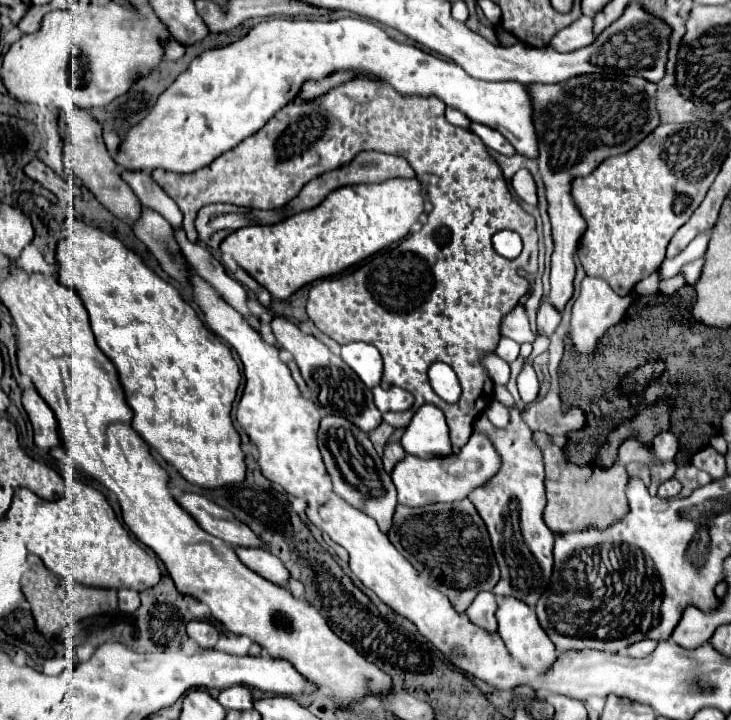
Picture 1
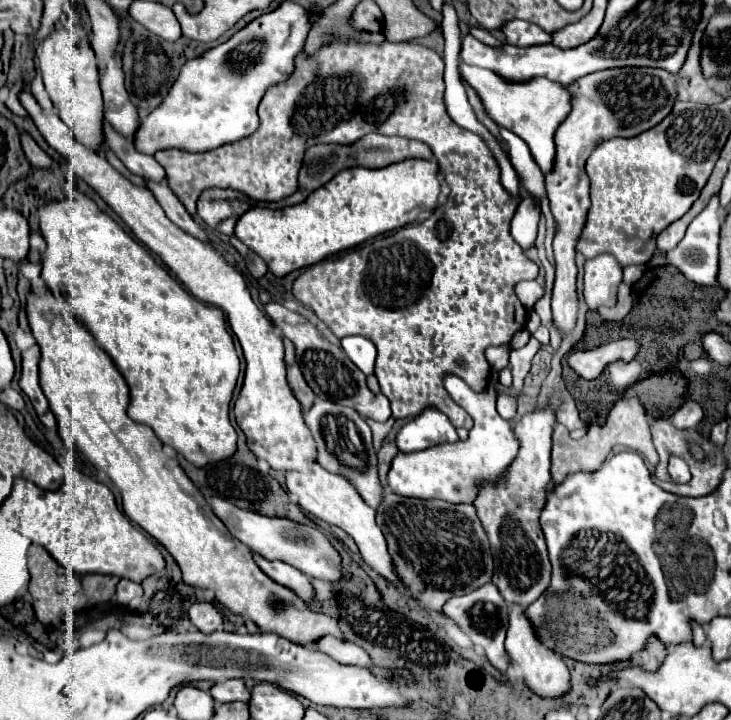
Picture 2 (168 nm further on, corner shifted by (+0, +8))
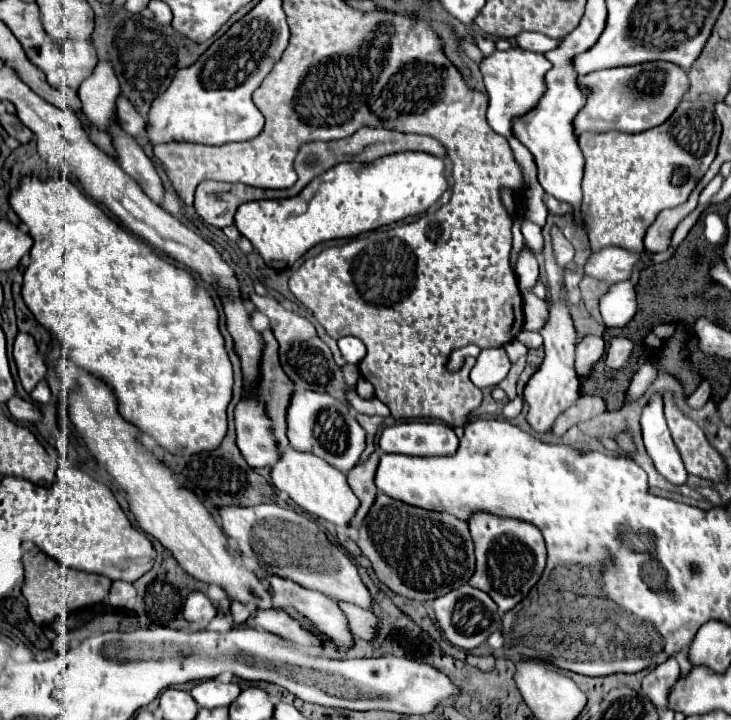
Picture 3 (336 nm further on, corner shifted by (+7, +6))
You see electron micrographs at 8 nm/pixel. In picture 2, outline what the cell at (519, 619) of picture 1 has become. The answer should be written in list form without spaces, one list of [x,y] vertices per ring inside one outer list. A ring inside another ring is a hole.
[[[514,606],[512,614],[510,614],[510,628],[508,628],[508,636],[506,636],[506,652],[512,658],[512,662],[516,666],[520,666],[524,684],[536,696],[558,700],[558,698],[562,698],[570,692],[570,688],[572,688],[570,672],[564,664],[564,660],[558,654],[554,654],[550,648],[540,644],[540,640],[534,634],[534,628],[532,628],[530,620],[524,616],[524,608],[520,608],[520,606]]]

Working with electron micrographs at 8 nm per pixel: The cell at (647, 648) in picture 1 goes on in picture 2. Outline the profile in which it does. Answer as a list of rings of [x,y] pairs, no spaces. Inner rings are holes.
[[[654,638],[654,640],[648,642],[646,650],[644,650],[640,656],[650,656],[650,658],[648,658],[650,662],[646,664],[646,670],[656,670],[656,668],[662,664],[662,660],[664,660],[666,654],[668,654],[668,648],[662,646],[662,644]]]

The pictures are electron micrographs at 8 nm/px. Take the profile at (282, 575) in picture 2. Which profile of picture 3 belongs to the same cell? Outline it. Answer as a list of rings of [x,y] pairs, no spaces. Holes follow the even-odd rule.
[[[267,574],[267,582],[275,594],[283,594],[295,610],[299,610],[305,618],[309,618],[319,630],[319,634],[333,638],[341,650],[353,644],[353,636],[349,632],[347,620],[331,598],[327,598],[317,590],[307,590],[295,584],[293,580],[275,574]]]

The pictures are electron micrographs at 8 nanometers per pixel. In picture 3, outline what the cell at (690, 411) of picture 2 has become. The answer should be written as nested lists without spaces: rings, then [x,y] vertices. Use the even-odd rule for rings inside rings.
[[[703,382],[703,384],[687,398],[687,406],[689,406],[689,408],[695,408],[695,410],[703,408],[705,402],[709,400],[709,394],[711,394],[711,386],[709,386],[709,382]]]

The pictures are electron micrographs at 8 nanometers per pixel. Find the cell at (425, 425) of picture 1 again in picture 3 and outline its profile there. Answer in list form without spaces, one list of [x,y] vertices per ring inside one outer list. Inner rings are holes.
[[[401,422],[385,428],[379,438],[379,448],[389,454],[449,456],[457,446],[453,428],[439,422]]]

